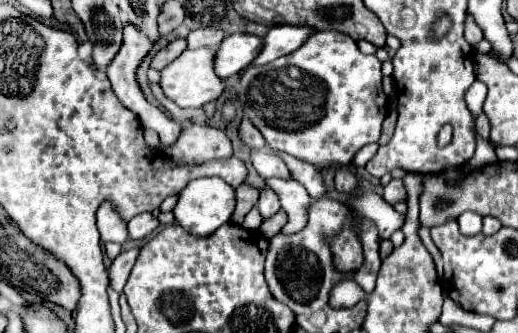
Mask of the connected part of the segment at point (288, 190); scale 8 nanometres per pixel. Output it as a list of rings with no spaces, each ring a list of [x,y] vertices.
[[[270,178],[265,180],[280,199],[281,207],[286,211],[288,221],[282,233],[298,233],[306,225],[306,209],[312,203],[308,192],[294,179]]]

